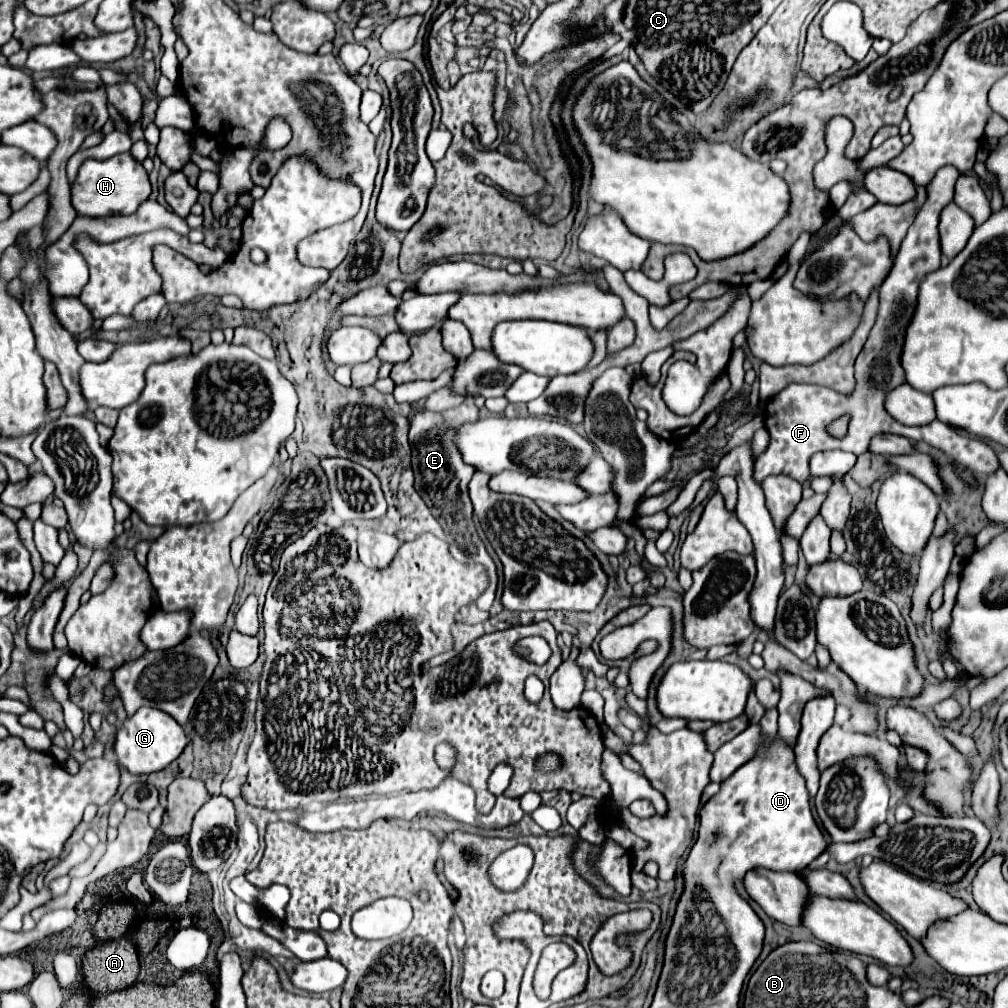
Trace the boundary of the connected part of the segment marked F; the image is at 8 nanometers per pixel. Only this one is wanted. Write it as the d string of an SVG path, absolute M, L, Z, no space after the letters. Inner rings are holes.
M942 166L934 180L928 184L928 200L918 212L914 224L908 230L908 236L904 238L900 252L894 260L892 270L888 272L886 280L880 286L880 310L874 328L870 330L870 336L862 348L862 352L856 358L854 364L854 376L856 376L856 388L850 392L850 396L840 396L840 392L832 392L832 388L824 388L820 384L788 384L784 392L772 396L766 402L766 420L764 428L770 434L770 446L768 450L754 462L754 480L762 484L768 476L792 476L800 484L804 484L810 478L808 472L808 460L816 452L824 450L846 450L864 454L868 452L868 444L872 436L878 434L900 434L910 440L924 440L946 454L952 454L960 464L972 468L978 474L992 474L1000 462L992 448L984 444L982 440L970 440L964 436L958 436L948 424L932 422L926 426L904 426L896 422L892 416L888 416L884 408L884 400L892 388L898 388L906 382L904 368L900 364L902 348L904 348L904 336L906 328L916 312L916 300L918 300L918 286L922 278L940 268L940 240L938 240L938 220L940 212L952 202L954 196L954 184L960 172L954 166ZM850 416L848 432L842 438L832 438L828 432L828 426L842 418Z

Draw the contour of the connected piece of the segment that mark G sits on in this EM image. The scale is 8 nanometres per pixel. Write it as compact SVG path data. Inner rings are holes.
M144 706L134 716L130 716L116 732L114 752L118 756L118 762L130 774L152 774L172 764L182 754L186 744L188 744L188 738L182 726L172 716L168 716L166 712L160 712L158 708Z

